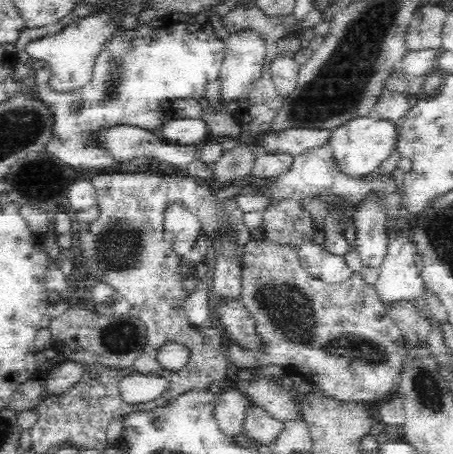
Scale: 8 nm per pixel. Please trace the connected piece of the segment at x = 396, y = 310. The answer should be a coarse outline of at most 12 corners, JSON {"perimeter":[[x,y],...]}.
{"perimeter":[[409,300],[386,307],[409,344],[427,344],[429,321]]}

